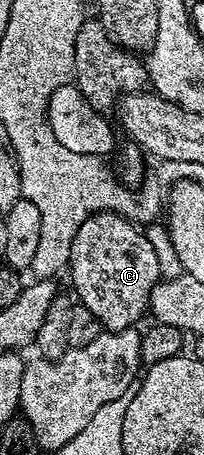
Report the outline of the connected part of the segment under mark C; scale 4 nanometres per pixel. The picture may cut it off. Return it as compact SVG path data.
M95 211L82 222L80 229L76 229L76 237L72 237L68 276L74 282L73 294L77 302L92 309L92 317L99 319L107 331L123 331L125 327L134 327L137 319L147 314L150 295L164 275L153 241L138 231L141 230L129 219L114 211Z

